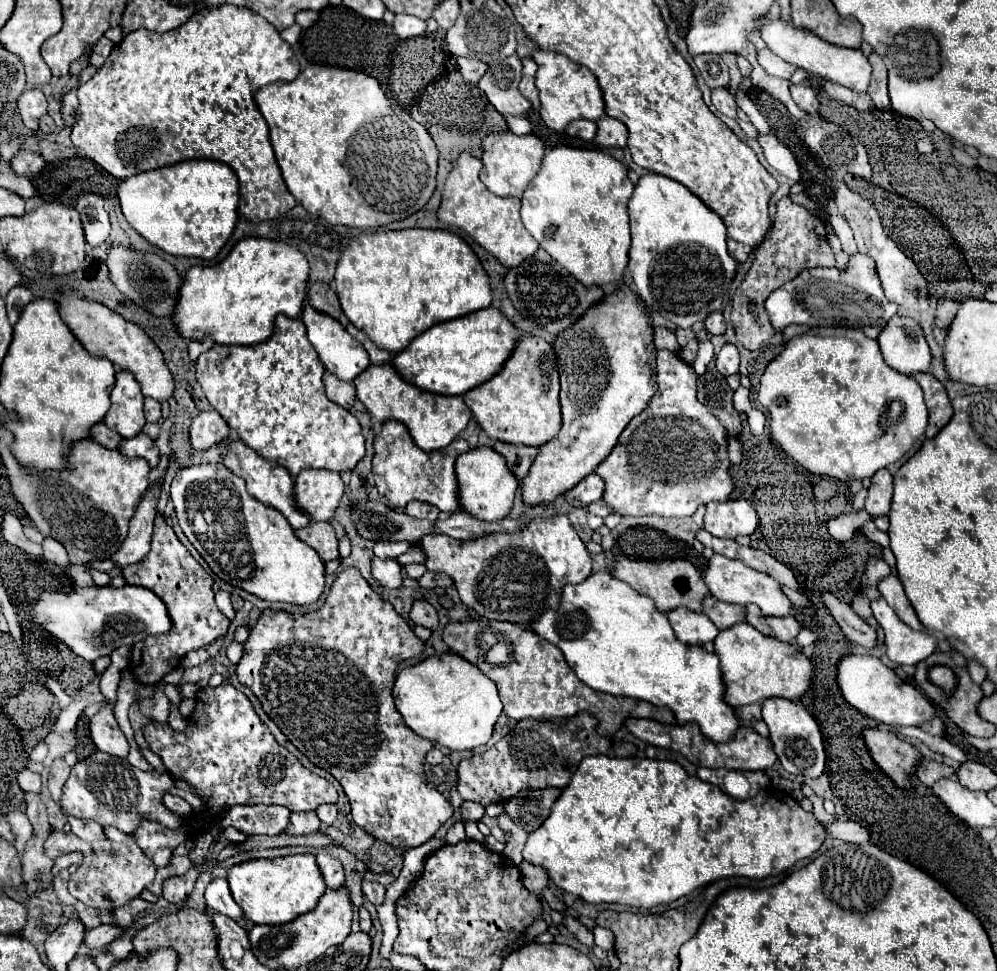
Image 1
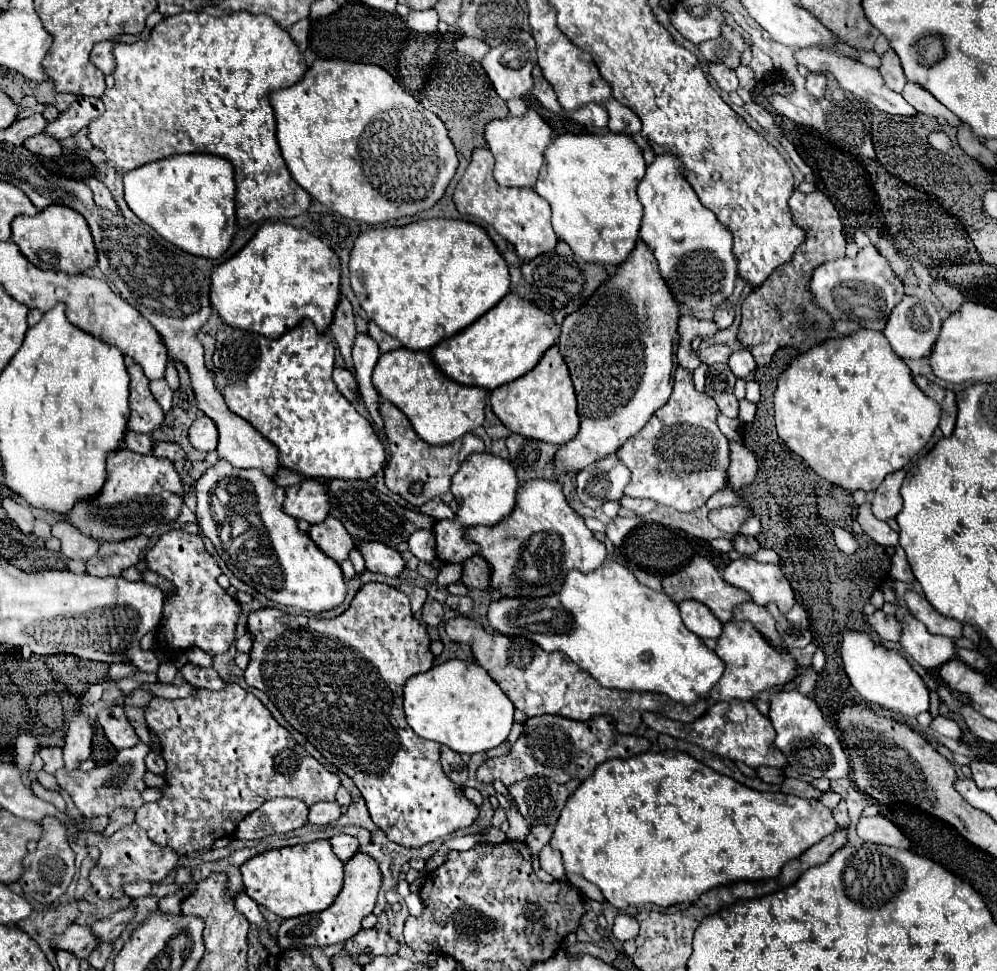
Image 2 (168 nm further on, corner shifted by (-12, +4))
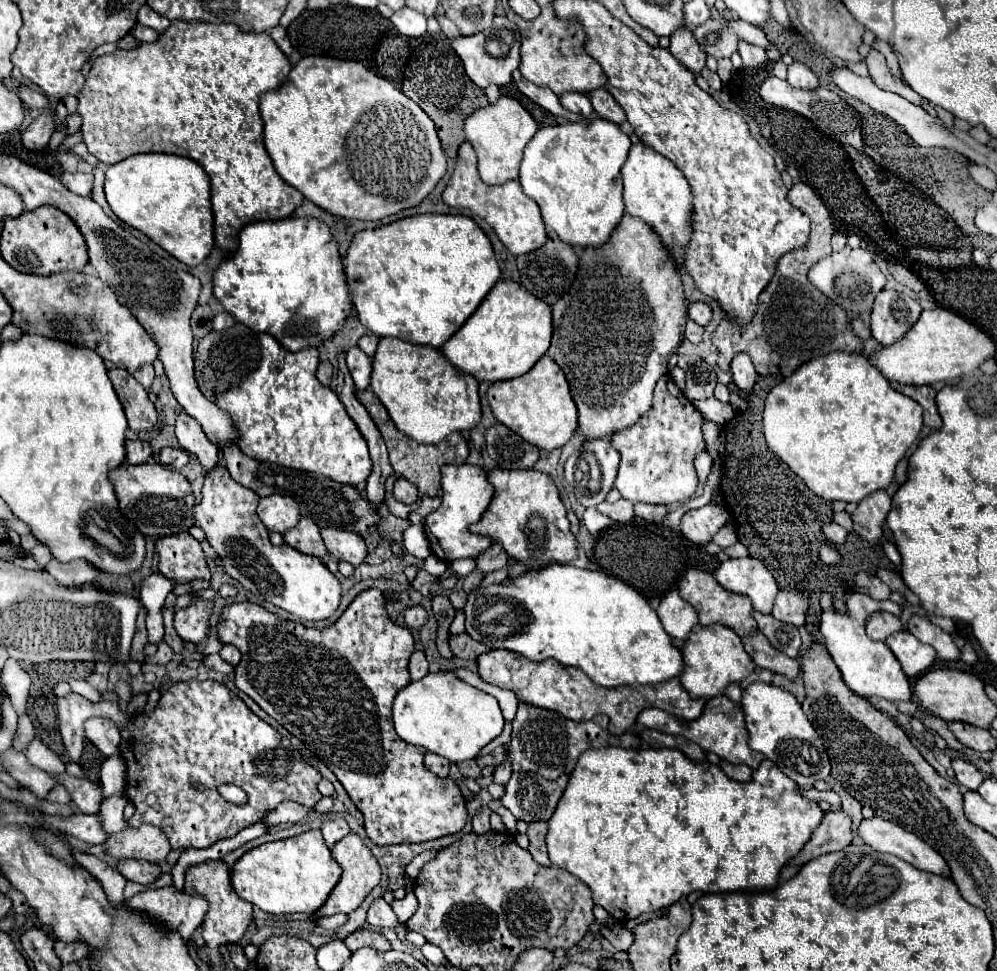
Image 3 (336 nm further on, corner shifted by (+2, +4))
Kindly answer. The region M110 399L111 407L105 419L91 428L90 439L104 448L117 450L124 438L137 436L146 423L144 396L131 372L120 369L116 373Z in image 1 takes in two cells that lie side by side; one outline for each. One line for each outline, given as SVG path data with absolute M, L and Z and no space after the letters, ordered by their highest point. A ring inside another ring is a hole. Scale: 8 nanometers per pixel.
M127 370L116 373L116 384L111 392L111 407L104 424L123 438L133 438L145 426L144 396L139 382Z
M103 421L95 424L95 426L91 428L90 439L93 439L97 444L110 450L119 449L120 443L124 440L123 436L111 430Z

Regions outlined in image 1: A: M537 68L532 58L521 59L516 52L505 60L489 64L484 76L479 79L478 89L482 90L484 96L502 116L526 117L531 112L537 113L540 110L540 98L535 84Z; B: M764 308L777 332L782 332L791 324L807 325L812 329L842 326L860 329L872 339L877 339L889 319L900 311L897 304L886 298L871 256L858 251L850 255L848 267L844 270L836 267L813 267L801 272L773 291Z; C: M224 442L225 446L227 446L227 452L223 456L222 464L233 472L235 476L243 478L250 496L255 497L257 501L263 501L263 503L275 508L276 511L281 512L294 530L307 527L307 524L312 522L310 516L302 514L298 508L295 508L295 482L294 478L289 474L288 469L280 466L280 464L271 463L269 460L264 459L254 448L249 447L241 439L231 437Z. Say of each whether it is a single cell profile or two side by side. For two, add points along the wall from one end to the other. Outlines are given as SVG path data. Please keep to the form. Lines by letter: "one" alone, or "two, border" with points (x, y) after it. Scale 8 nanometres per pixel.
A: two, border (522, 59), (521, 77), (517, 87), (530, 104), (532, 111)
B: one
C: one

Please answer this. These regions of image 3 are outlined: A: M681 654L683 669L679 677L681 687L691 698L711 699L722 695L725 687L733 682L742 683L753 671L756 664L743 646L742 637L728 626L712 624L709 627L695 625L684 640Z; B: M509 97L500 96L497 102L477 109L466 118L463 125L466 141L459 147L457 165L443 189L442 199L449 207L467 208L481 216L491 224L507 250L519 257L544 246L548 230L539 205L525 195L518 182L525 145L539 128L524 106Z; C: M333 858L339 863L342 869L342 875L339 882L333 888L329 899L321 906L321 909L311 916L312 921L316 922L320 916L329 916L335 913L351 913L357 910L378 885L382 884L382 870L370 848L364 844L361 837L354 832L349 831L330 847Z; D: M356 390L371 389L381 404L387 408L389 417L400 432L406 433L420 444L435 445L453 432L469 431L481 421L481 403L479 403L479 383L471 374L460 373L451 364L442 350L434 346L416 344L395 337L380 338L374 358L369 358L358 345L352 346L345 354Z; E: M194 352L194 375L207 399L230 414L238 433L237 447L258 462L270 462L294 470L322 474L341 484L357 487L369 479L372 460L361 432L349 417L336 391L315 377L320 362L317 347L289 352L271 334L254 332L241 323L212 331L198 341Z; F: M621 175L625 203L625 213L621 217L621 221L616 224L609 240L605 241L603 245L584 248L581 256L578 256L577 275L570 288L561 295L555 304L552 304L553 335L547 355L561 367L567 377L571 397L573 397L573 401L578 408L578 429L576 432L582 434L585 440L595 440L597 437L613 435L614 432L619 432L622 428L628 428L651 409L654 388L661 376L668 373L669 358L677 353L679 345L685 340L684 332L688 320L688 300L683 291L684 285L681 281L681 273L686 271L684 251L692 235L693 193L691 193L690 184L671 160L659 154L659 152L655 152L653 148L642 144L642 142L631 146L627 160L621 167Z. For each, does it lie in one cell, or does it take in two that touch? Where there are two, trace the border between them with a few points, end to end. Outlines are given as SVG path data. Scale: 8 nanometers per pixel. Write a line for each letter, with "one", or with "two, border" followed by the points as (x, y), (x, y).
A: one
B: two, border (466, 141), (476, 155), (478, 175), (486, 183), (517, 181)
C: one
D: two, border (372, 358), (369, 380), (370, 388)
E: one
F: two, border (625, 213), (642, 219), (660, 237), (681, 272)

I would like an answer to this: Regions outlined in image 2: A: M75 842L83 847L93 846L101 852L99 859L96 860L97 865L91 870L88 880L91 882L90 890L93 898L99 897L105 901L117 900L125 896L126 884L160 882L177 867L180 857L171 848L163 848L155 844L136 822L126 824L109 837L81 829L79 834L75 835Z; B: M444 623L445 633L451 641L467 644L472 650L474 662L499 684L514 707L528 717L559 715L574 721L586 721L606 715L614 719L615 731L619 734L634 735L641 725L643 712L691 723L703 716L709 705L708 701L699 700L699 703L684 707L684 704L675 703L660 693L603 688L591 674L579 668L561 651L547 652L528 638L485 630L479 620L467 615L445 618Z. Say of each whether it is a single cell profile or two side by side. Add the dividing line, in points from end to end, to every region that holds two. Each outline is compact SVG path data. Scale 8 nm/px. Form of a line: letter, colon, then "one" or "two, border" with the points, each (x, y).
A: one
B: one

